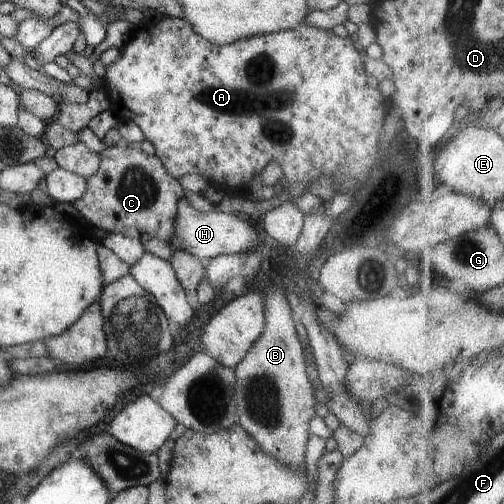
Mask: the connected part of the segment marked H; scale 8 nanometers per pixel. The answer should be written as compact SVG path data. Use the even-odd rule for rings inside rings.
M185 198L178 199L176 214L173 217L172 233L169 238L173 250L185 251L204 262L219 254L235 254L235 252L255 250L261 242L255 228L251 224L243 222L241 218L236 218L235 215L225 212L199 212L199 210L191 208Z

